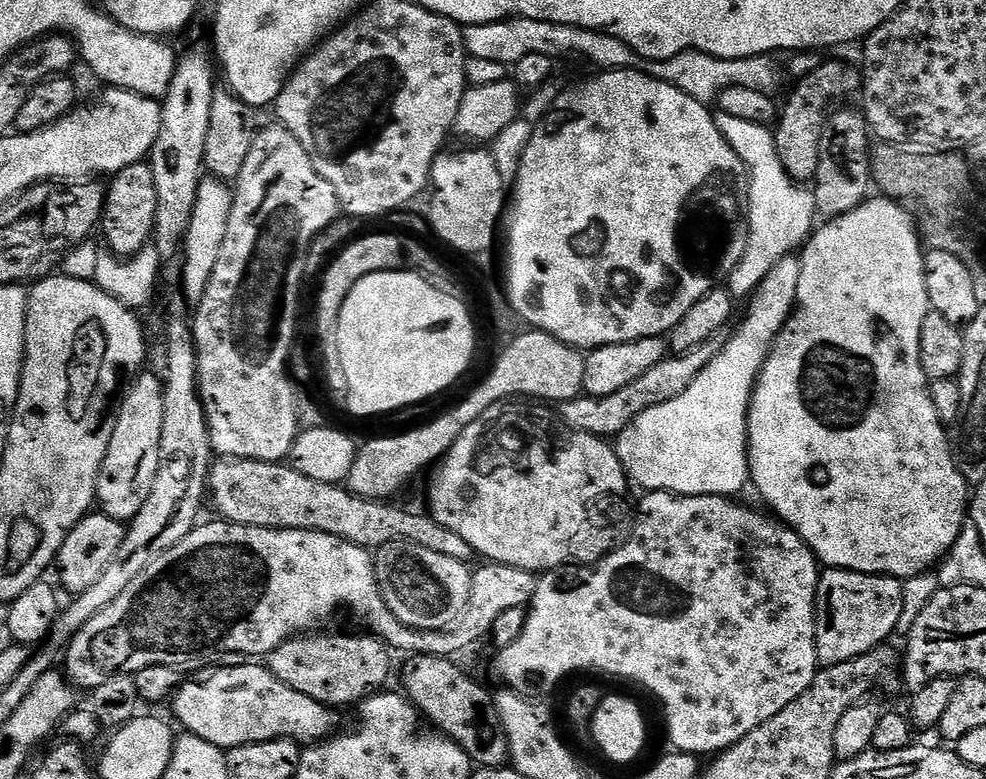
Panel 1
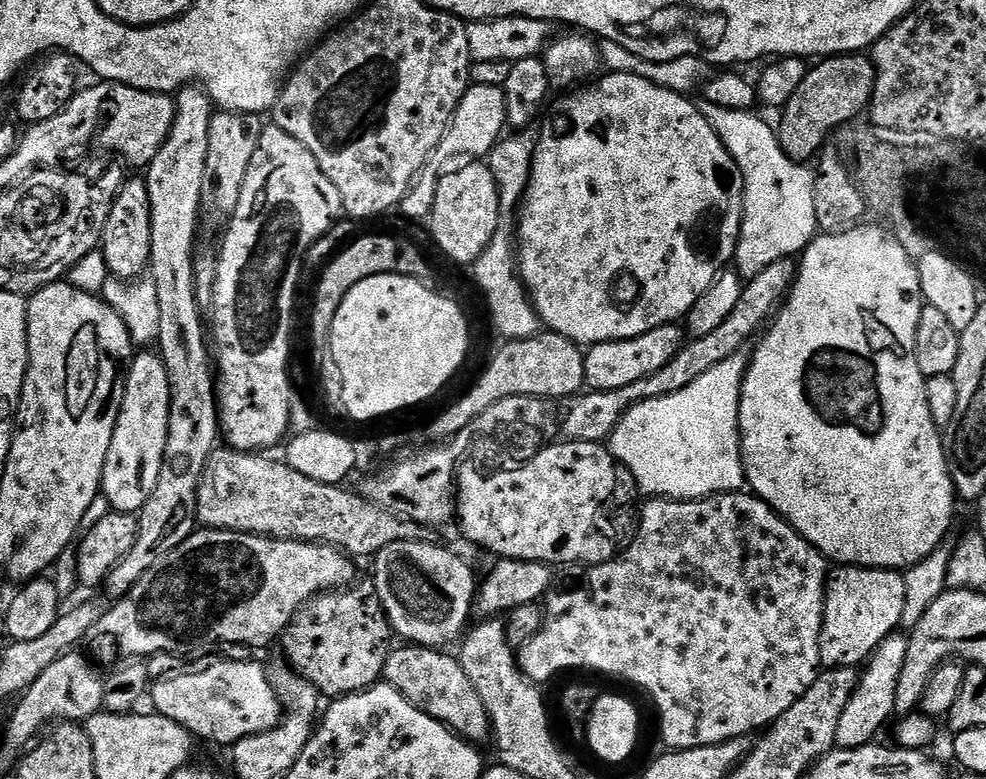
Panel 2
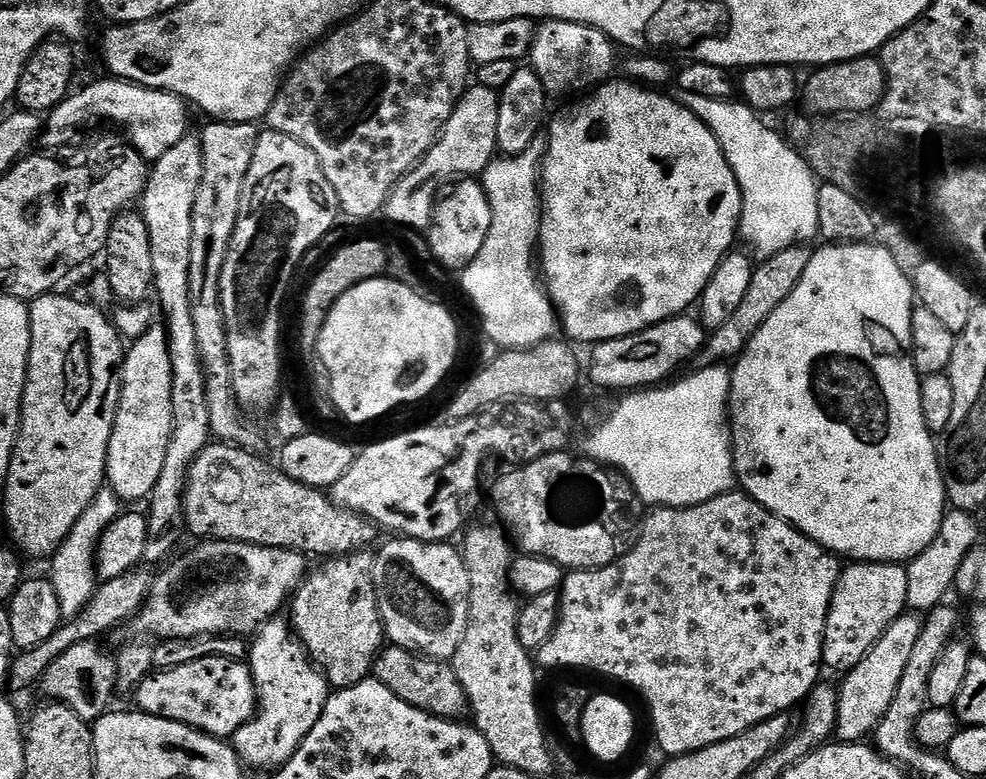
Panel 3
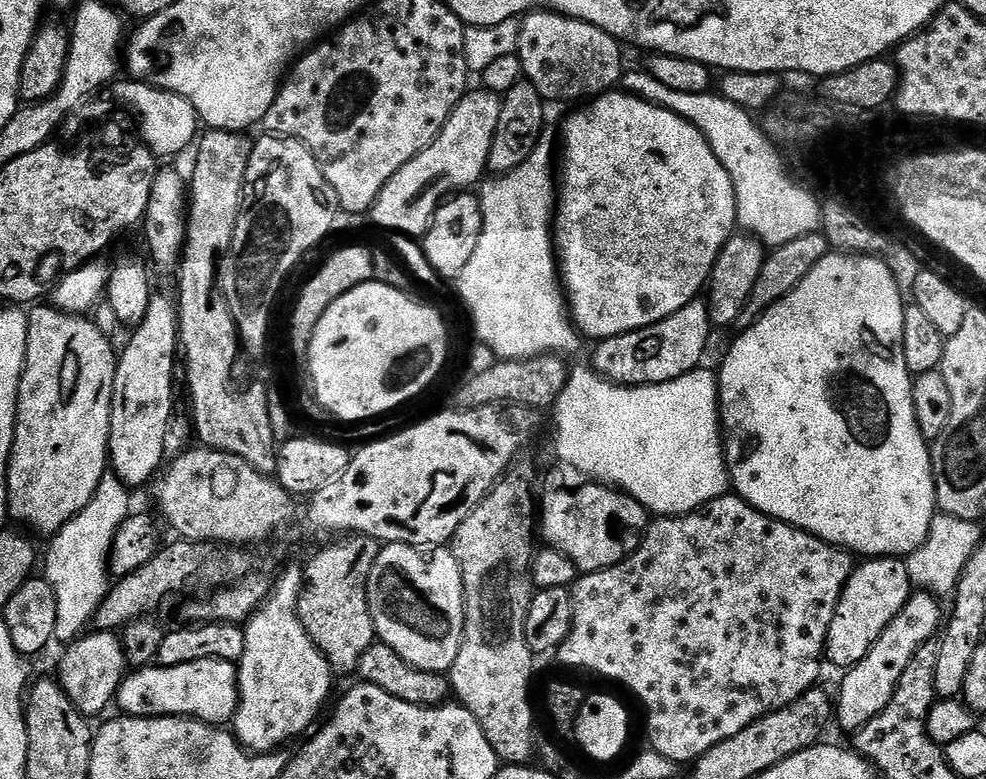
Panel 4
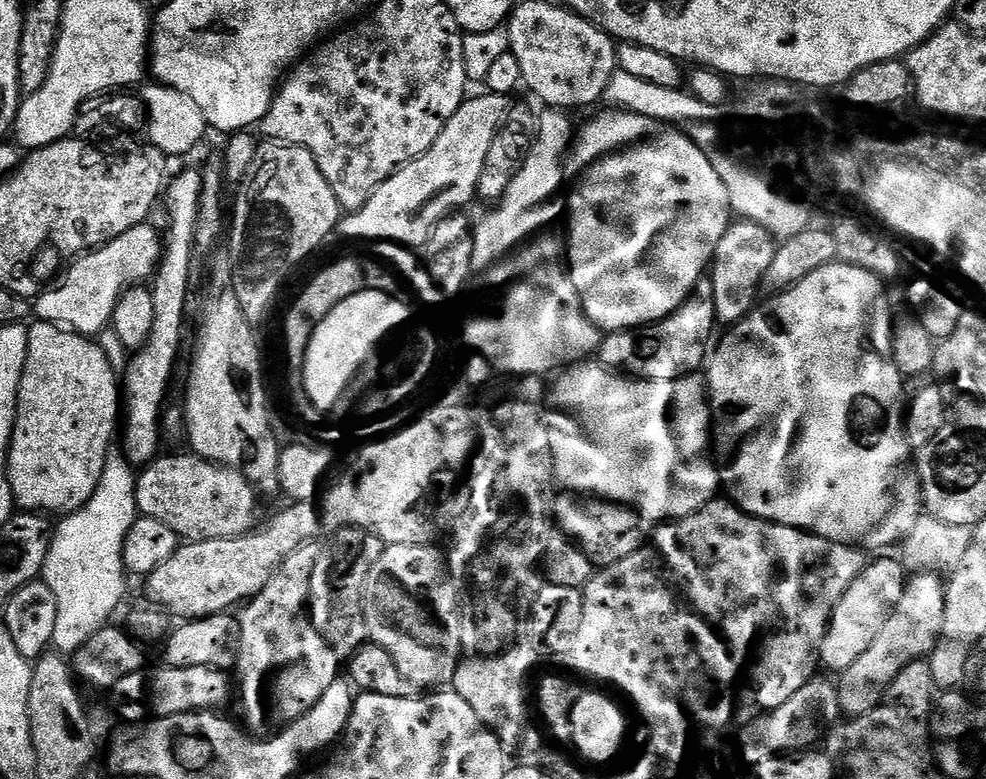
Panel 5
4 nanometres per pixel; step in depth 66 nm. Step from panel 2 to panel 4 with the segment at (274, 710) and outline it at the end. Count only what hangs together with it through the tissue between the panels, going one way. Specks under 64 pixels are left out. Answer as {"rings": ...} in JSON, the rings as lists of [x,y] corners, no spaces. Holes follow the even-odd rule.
{"rings":[[[202,656],[199,660],[194,662],[186,662],[178,666],[170,666],[169,668],[163,666],[145,666],[129,671],[121,682],[120,688],[116,692],[114,701],[115,707],[120,707],[119,711],[125,716],[186,716],[194,720],[200,720],[204,724],[215,724],[217,726],[224,726],[231,721],[232,717],[236,715],[236,705],[238,703],[238,668],[233,661],[219,660],[213,656]]]}

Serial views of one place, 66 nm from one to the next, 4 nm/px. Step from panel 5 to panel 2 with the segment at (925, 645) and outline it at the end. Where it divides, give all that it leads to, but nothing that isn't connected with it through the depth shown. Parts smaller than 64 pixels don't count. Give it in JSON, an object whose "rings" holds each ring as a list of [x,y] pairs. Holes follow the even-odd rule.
{"rings":[[[893,634],[886,637],[880,643],[879,648],[872,653],[863,669],[865,672],[859,673],[856,689],[850,702],[846,702],[846,710],[842,710],[842,718],[838,718],[836,748],[861,748],[873,743],[879,737],[876,735],[883,730],[884,723],[888,719],[890,719],[889,721],[893,719],[896,712],[898,678],[902,674],[902,666],[906,662],[907,649],[907,635]]]}

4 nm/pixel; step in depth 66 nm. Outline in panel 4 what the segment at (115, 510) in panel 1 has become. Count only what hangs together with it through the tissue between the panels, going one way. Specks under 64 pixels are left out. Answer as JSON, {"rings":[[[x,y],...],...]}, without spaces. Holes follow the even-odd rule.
{"rings":[[[153,295],[146,318],[136,325],[131,333],[132,341],[124,352],[122,348],[116,361],[108,458],[111,471],[132,490],[144,483],[147,485],[165,463],[164,447],[168,444],[168,423],[172,420],[172,379],[178,376],[180,334],[176,317],[178,304],[169,296]]]}

